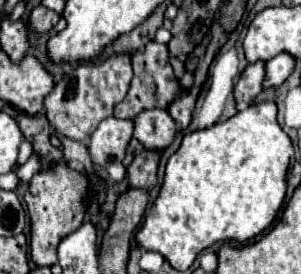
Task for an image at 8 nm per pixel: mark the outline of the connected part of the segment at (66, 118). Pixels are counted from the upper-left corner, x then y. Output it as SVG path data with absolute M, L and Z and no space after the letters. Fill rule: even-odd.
M127 54L109 58L103 64L77 64L73 72L63 76L63 80L55 84L53 92L45 98L45 112L51 128L61 136L85 142L101 120L113 116L113 108L125 98L129 82L131 58Z

